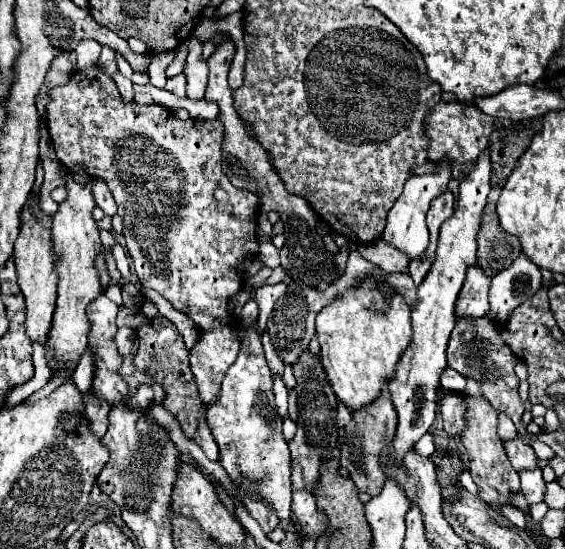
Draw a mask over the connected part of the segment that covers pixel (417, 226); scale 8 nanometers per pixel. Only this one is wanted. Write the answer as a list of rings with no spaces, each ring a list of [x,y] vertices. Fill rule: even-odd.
[[[450,161],[440,163],[440,173],[410,177],[410,181],[404,185],[402,195],[396,199],[394,207],[388,211],[388,221],[386,221],[386,229],[384,229],[382,239],[386,243],[390,243],[392,247],[396,247],[398,251],[406,253],[410,261],[422,257],[426,247],[428,247],[430,233],[428,233],[428,225],[426,225],[426,211],[430,207],[430,201],[438,193],[442,193],[444,187],[448,187],[448,179],[450,179]]]

